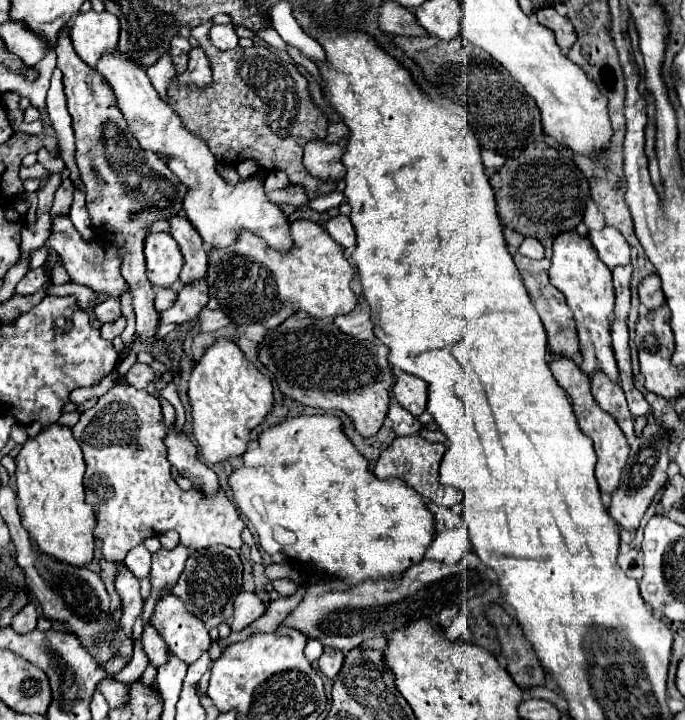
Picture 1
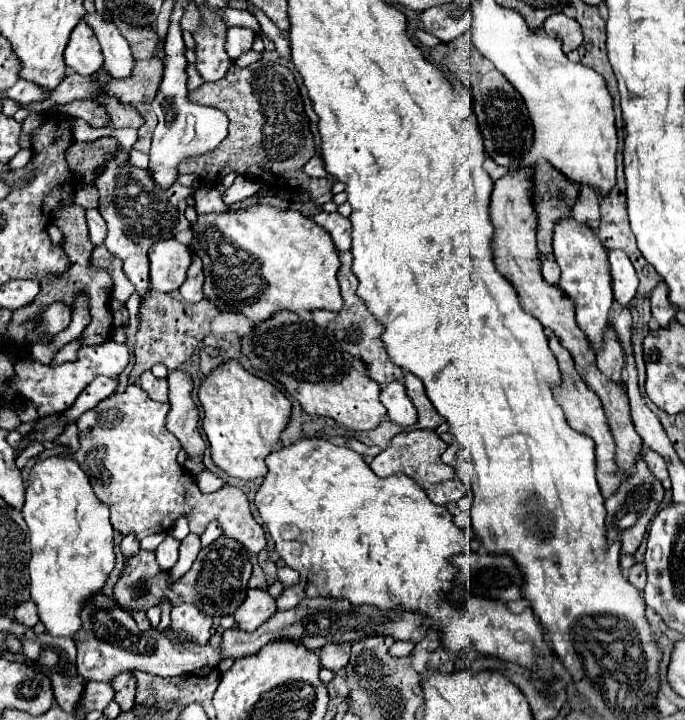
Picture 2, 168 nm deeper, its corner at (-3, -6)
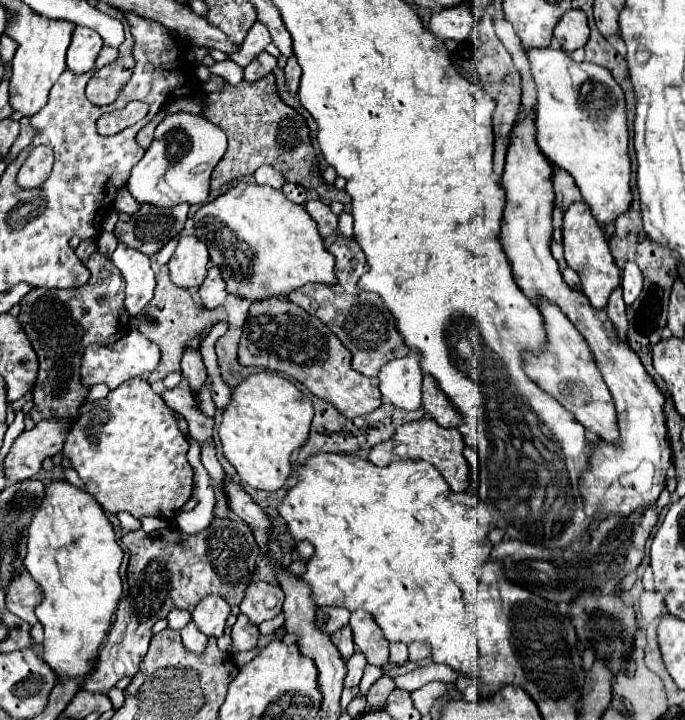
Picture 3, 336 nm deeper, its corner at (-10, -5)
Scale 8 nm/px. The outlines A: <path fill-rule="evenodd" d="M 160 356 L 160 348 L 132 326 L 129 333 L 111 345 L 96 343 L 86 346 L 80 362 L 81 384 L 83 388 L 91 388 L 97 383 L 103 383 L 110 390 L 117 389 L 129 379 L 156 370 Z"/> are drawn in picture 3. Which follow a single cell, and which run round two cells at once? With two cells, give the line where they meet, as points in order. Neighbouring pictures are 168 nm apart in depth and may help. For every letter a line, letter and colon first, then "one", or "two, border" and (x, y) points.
A: one

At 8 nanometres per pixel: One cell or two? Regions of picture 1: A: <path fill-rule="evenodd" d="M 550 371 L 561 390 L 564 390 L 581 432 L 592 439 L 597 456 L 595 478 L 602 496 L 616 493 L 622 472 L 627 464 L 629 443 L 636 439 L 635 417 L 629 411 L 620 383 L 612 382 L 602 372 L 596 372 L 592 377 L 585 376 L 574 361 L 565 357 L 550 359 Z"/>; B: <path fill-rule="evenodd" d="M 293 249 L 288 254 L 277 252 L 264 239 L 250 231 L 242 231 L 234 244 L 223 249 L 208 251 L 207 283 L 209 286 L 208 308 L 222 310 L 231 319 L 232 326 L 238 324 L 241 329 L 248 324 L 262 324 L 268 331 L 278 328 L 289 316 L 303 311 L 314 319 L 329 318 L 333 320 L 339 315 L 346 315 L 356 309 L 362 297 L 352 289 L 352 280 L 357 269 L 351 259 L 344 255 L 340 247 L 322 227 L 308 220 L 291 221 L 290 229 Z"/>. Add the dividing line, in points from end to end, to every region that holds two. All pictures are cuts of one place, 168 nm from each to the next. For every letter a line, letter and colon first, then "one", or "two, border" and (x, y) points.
A: two, border (591, 377), (590, 389), (593, 399), (616, 420), (623, 436), (629, 442)
B: one

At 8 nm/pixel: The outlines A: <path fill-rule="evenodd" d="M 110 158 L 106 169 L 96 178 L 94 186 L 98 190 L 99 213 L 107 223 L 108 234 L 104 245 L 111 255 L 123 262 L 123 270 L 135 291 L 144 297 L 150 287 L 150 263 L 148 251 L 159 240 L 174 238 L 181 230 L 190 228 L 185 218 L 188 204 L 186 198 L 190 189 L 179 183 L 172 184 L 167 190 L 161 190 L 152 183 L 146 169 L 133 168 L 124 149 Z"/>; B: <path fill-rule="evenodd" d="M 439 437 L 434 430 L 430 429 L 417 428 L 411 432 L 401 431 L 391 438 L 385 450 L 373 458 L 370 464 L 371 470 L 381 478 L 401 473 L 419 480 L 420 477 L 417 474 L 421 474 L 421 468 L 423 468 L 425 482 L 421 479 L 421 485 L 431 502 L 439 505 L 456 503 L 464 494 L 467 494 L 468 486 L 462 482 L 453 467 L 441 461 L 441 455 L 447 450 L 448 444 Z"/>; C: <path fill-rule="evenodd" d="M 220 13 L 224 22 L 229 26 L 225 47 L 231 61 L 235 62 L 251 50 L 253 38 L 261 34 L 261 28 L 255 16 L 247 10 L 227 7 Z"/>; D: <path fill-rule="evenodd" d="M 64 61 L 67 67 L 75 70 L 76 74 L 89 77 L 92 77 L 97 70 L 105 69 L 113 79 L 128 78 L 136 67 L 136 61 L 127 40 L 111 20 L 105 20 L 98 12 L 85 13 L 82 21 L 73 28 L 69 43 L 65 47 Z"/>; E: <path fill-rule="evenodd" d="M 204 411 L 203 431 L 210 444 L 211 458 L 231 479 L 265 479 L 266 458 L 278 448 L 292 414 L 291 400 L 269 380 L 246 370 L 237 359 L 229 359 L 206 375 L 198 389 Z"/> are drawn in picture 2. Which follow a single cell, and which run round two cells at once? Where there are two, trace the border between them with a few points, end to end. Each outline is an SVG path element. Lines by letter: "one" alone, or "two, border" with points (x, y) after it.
A: one
B: one
C: two, border (229, 27), (233, 25), (247, 26), (255, 35)
D: two, border (81, 21), (86, 23), (98, 41), (103, 59), (102, 68)
E: one

